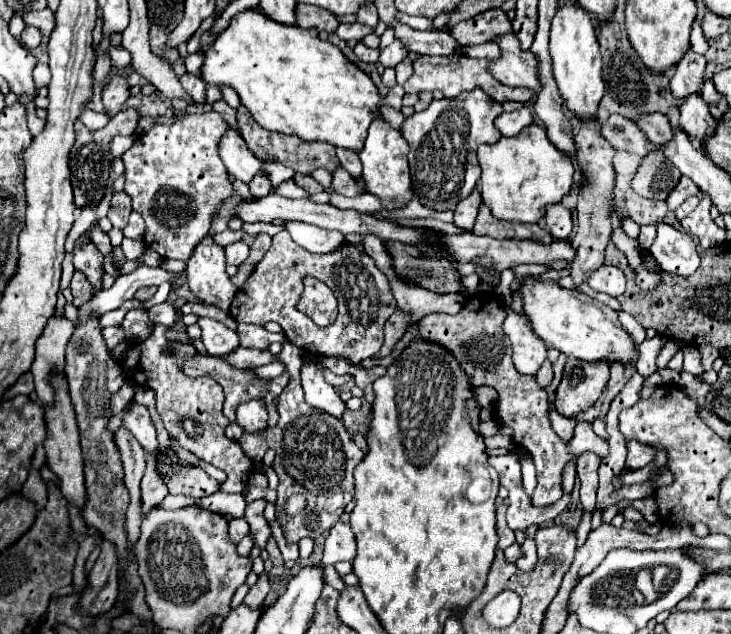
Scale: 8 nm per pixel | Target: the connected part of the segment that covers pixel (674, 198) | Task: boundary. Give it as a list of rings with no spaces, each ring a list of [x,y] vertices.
[[[682,176],[680,178],[680,182],[678,182],[678,186],[670,192],[670,196],[668,196],[668,208],[670,210],[676,210],[688,196],[692,196],[692,194],[700,194],[700,190],[698,190],[698,186],[694,186],[694,182],[690,180],[690,178],[686,178],[686,176]]]

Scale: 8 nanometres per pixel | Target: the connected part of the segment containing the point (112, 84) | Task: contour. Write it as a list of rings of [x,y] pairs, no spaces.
[[[114,74],[102,88],[102,104],[108,108],[108,116],[116,116],[122,104],[130,96],[130,84],[124,74]]]

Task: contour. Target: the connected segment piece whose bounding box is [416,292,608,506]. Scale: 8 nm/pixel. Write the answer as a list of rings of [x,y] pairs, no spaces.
[[[476,292],[464,302],[460,312],[454,316],[450,314],[424,316],[418,322],[416,340],[440,344],[460,362],[472,386],[490,386],[498,392],[494,418],[500,426],[504,424],[512,428],[514,442],[530,454],[538,476],[538,486],[534,490],[532,504],[546,506],[562,498],[560,476],[562,476],[564,464],[586,450],[596,452],[600,458],[604,458],[608,454],[608,444],[606,440],[598,438],[592,432],[592,426],[588,422],[576,424],[576,434],[570,442],[564,442],[556,436],[556,432],[550,426],[548,410],[544,410],[544,388],[536,384],[534,376],[520,374],[512,364],[512,346],[508,336],[502,330],[504,318],[506,318],[506,310],[494,292]]]

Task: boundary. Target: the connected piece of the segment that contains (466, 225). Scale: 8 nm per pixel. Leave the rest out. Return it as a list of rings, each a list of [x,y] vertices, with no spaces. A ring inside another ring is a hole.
[[[470,90],[458,98],[434,100],[424,112],[414,112],[404,120],[400,134],[410,144],[410,172],[412,188],[422,202],[422,206],[444,212],[454,208],[454,226],[470,232],[478,214],[482,198],[476,184],[480,178],[476,148],[480,144],[494,144],[502,134],[498,134],[494,120],[502,114],[502,104],[486,98],[482,90]],[[474,190],[474,192],[472,192]],[[472,192],[472,194],[470,194]],[[470,196],[470,198],[468,198]]]

